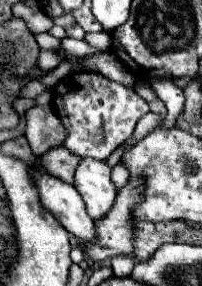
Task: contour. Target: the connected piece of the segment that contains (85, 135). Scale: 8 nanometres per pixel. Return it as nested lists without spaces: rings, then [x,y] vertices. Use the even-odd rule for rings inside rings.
[[[79,72],[61,80],[54,88],[53,110],[67,128],[65,148],[81,158],[107,160],[135,130],[141,116],[149,112],[149,104],[131,88],[111,82],[99,72]]]

